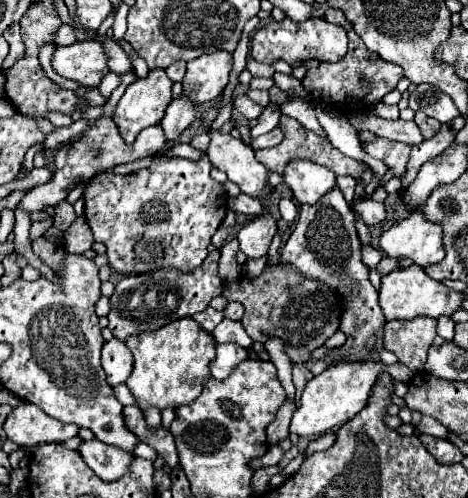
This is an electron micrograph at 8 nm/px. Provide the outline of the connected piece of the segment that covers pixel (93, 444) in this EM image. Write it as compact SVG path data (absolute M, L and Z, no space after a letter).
M97 439L85 441L79 445L79 455L83 461L103 479L103 481L113 481L119 479L127 473L129 463L133 459L131 453L121 451L119 447L109 447Z

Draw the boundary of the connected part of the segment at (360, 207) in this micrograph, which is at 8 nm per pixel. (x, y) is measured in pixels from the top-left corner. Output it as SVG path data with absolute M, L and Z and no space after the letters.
M365 197L363 201L359 201L357 205L355 205L355 209L357 209L357 213L363 217L363 221L367 223L367 225L377 225L377 223L381 223L383 219L385 219L385 205L383 203L379 203L379 201L375 201L375 199L371 199L371 197Z

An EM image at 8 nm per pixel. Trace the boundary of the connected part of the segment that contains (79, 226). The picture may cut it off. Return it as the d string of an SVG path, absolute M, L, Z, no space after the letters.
M77 217L71 227L65 231L63 237L63 247L69 253L85 253L87 249L91 249L95 243L91 227L87 225L87 221L83 217Z

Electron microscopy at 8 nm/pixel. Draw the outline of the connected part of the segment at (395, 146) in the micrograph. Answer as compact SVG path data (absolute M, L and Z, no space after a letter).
M377 137L371 143L361 143L361 149L367 155L371 155L373 159L379 159L389 169L393 169L393 177L403 177L405 175L405 171L407 171L405 167L407 167L407 161L409 161L409 151L411 151L409 145Z

